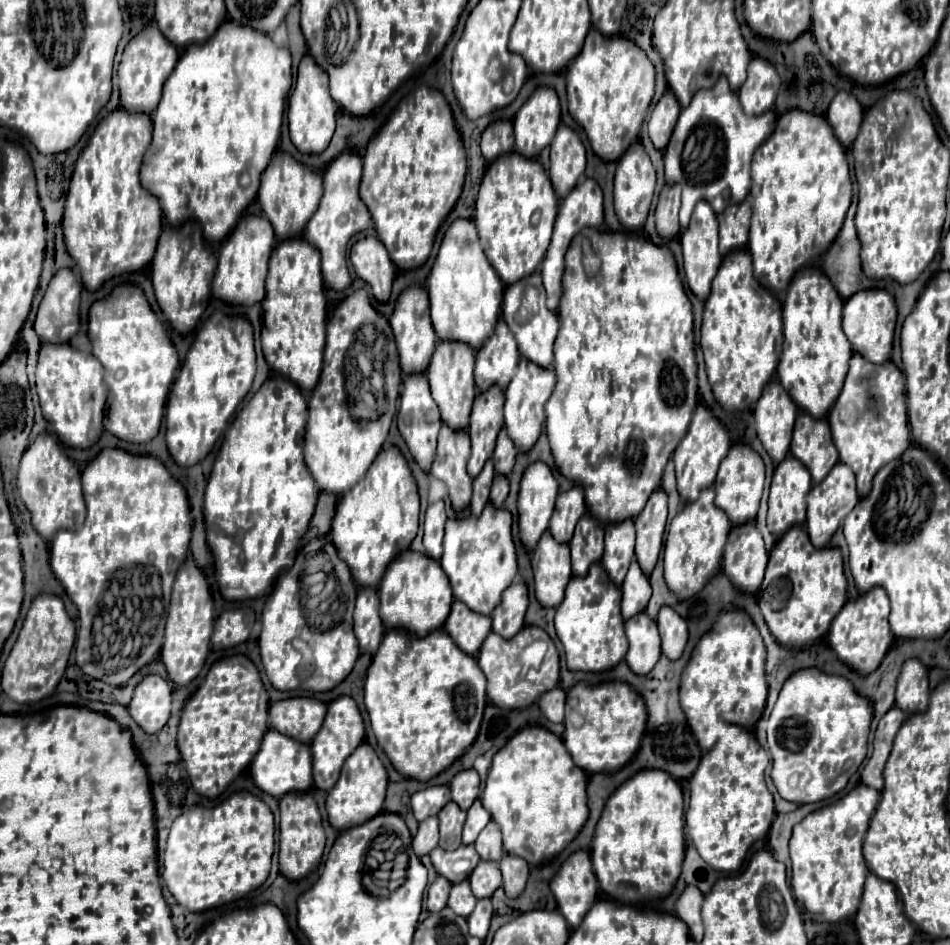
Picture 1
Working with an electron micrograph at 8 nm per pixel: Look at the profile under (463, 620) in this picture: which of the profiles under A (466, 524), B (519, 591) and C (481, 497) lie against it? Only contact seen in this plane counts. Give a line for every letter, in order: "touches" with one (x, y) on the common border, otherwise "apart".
A: touches (471, 608)
B: touches (491, 621)
C: apart

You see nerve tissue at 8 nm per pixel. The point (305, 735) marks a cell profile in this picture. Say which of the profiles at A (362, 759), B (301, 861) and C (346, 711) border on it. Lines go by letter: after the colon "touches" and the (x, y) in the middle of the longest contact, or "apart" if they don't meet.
A: apart
B: apart
C: touches (321, 723)

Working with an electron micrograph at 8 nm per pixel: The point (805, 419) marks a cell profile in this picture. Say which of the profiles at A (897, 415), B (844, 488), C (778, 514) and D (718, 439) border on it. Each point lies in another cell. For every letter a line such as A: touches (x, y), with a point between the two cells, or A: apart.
A: touches (832, 438)
B: touches (826, 475)
C: touches (804, 466)
D: apart

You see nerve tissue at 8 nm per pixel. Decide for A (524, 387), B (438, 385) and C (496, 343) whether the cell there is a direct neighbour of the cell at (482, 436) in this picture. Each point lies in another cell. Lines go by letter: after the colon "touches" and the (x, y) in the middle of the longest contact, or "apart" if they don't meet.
A: touches (503, 407)
B: touches (471, 409)
C: touches (490, 386)

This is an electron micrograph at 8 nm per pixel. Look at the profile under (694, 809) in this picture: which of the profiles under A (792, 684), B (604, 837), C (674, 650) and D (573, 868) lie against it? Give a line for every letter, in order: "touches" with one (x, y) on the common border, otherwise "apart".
A: touches (769, 757)
B: touches (683, 826)
C: apart
D: apart

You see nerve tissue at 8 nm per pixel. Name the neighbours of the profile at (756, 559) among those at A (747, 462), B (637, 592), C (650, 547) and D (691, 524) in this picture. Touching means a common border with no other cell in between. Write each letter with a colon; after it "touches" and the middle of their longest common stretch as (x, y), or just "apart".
A: touches (743, 521)
B: apart
C: apart
D: touches (724, 546)

